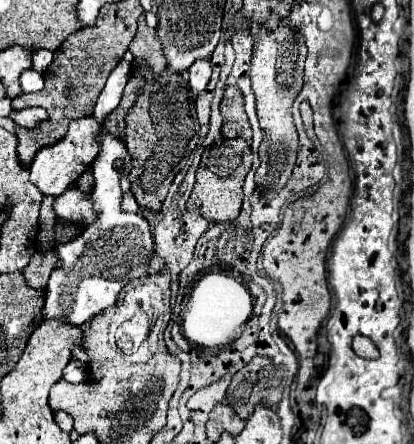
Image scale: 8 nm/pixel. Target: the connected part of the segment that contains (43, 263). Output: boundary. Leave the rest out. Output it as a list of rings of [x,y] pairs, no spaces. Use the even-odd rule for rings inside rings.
[[[48,247],[46,251],[36,251],[28,267],[24,269],[28,285],[34,289],[44,289],[48,285],[48,277],[54,267],[56,267],[56,251],[52,247]]]

